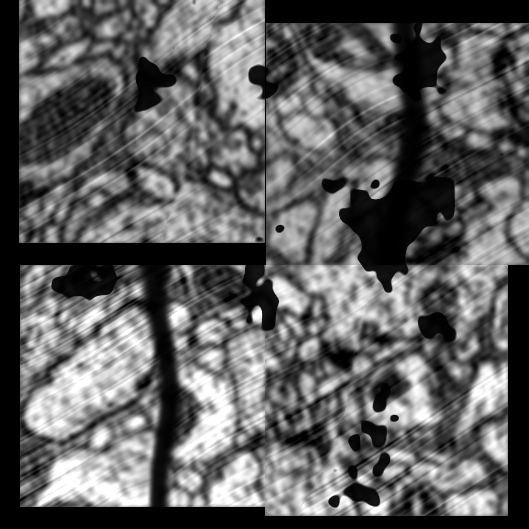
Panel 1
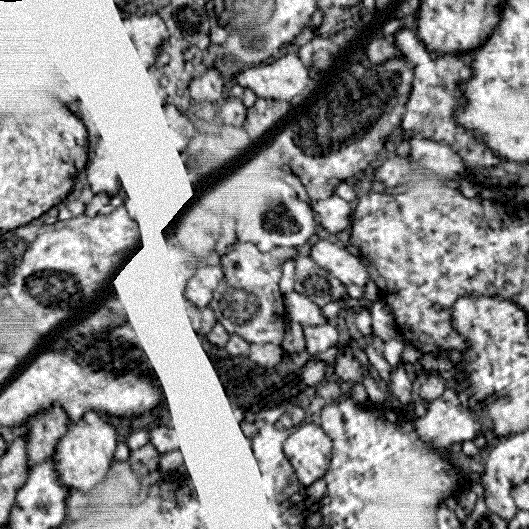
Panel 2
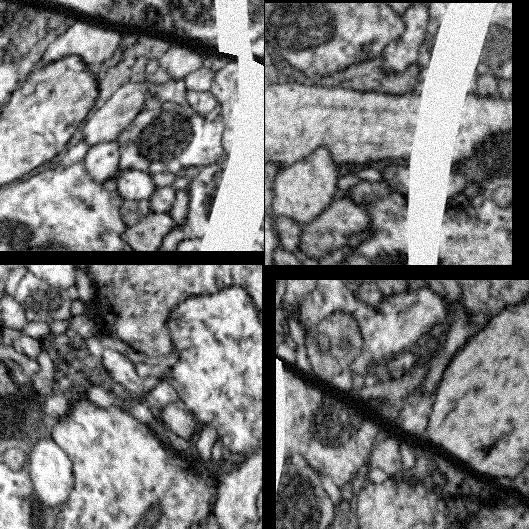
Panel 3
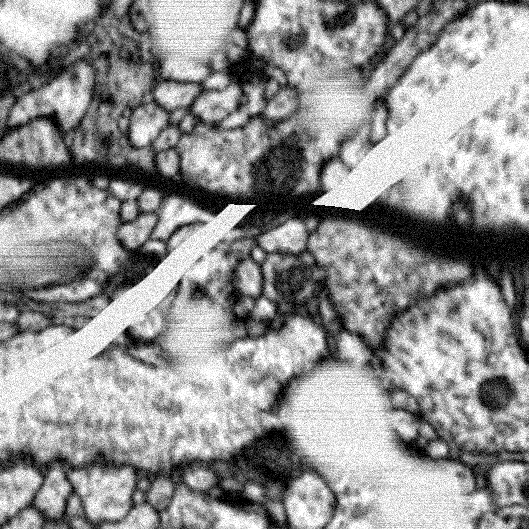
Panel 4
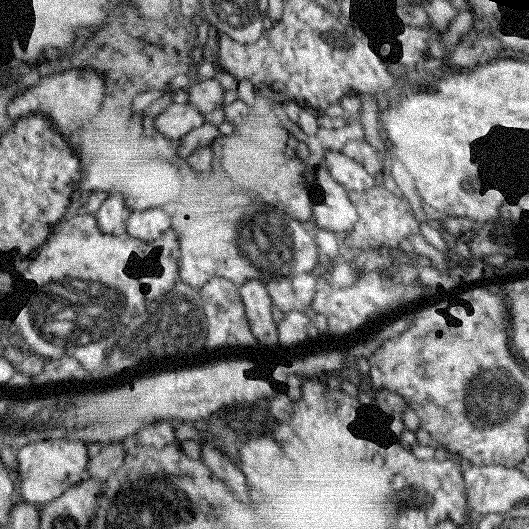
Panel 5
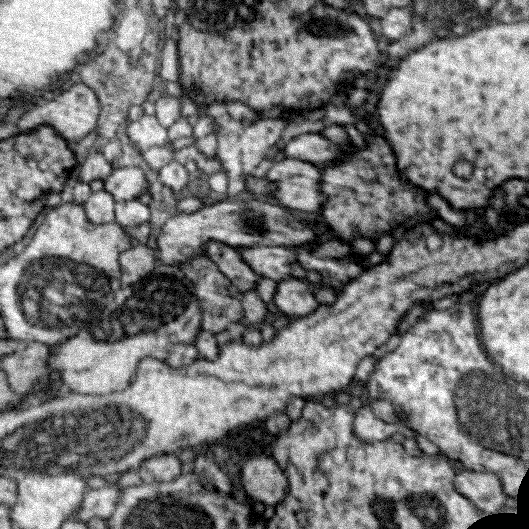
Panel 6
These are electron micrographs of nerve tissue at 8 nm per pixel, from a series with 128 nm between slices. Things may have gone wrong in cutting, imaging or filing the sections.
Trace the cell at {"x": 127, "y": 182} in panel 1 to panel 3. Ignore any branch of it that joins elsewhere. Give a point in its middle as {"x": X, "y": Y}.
{"x": 387, "y": 454}

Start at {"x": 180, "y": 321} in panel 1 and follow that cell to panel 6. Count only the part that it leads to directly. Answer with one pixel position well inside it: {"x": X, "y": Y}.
{"x": 149, "y": 132}

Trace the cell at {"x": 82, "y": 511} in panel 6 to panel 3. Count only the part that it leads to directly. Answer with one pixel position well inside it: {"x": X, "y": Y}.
{"x": 366, "y": 192}

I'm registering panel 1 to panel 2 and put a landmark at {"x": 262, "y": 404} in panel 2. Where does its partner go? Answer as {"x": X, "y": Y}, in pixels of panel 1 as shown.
{"x": 474, "y": 185}

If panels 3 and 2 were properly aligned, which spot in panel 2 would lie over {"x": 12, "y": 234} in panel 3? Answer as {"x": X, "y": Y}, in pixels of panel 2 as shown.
{"x": 42, "y": 286}

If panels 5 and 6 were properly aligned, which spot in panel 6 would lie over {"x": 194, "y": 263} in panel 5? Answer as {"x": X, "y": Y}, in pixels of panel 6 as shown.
{"x": 177, "y": 249}

